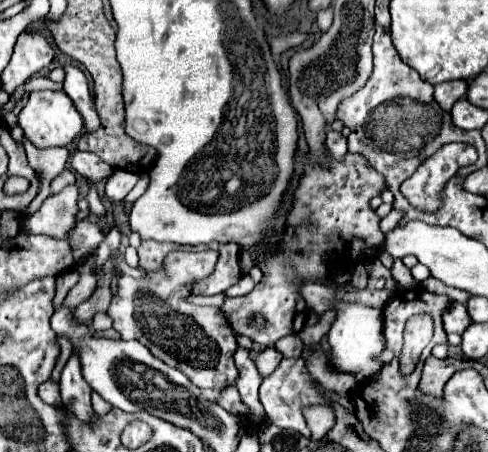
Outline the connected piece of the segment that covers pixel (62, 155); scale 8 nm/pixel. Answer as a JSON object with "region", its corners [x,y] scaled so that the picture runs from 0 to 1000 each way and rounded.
{"region":[[[49,305],[49,327],[53,327],[53,345],[57,345],[61,367],[86,394],[80,427],[61,449],[61,456],[49,465],[49,473],[66,476],[84,458],[92,440],[102,434],[102,403],[107,403],[107,394],[115,394],[131,376],[131,363],[139,354],[139,327],[78,332],[78,327],[61,323],[61,314],[53,314],[53,305]]]}

